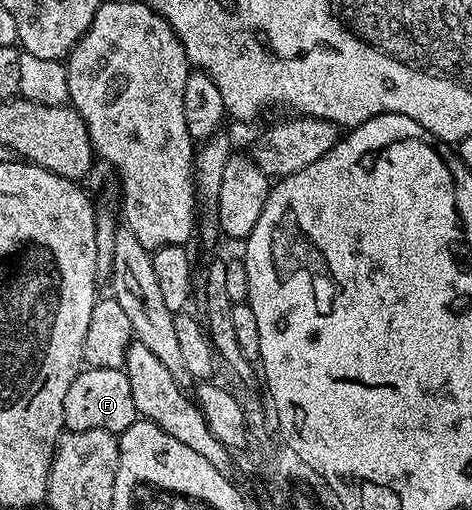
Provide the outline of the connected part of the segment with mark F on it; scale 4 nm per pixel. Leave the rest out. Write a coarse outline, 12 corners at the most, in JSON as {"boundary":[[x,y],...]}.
{"boundary":[[86,366],[63,397],[65,431],[120,436],[138,419],[124,370]]}

